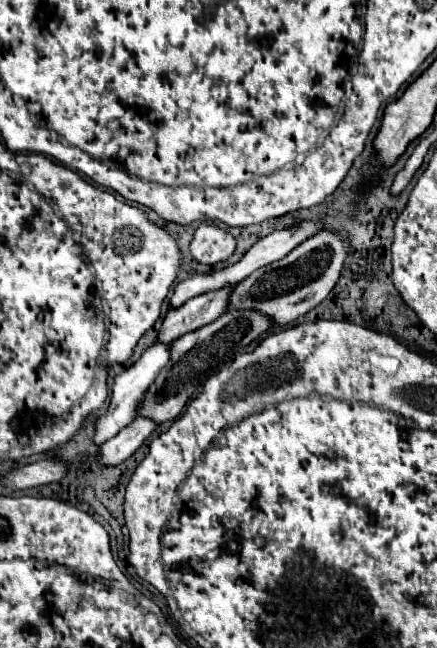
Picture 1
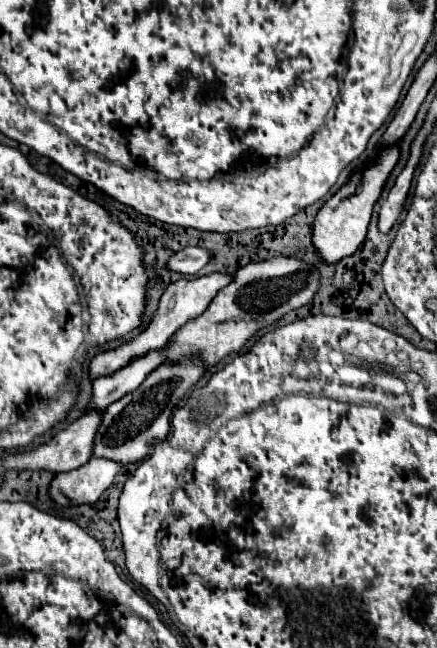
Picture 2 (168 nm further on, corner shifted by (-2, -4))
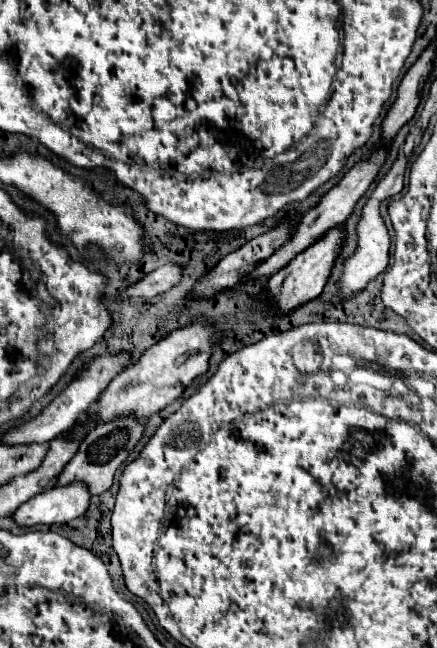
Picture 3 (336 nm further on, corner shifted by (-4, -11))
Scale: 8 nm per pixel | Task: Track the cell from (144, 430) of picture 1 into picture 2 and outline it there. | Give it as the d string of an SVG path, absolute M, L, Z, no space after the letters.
M90 459L74 471L56 473L48 485L48 495L58 507L92 505L110 487L120 469L122 467L114 461Z

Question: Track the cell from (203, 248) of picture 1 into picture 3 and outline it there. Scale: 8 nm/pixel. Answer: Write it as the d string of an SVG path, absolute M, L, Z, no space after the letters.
M168 262L158 270L154 270L152 274L146 274L138 284L134 284L126 292L126 298L152 298L176 286L182 280L182 276L184 276L184 266L178 262Z

